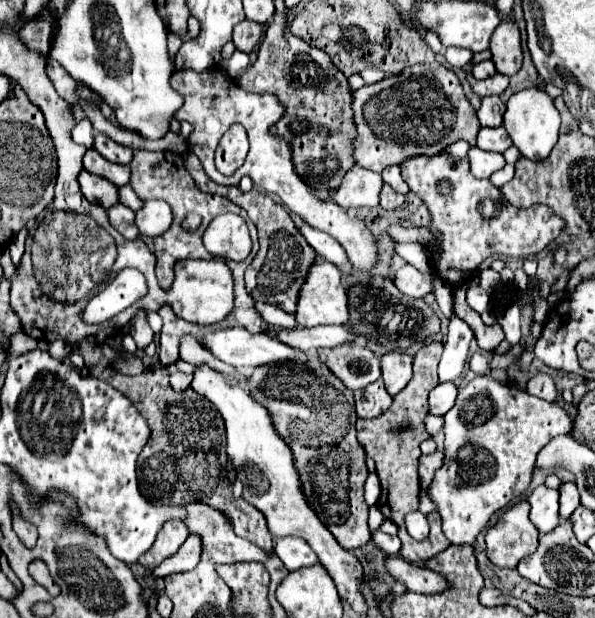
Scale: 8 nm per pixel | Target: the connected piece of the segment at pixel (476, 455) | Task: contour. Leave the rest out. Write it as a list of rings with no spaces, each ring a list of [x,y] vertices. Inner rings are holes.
[[[489,374],[475,376],[459,390],[455,406],[445,414],[445,458],[443,468],[437,470],[433,482],[427,486],[431,500],[443,518],[443,534],[451,544],[473,544],[477,534],[487,526],[489,518],[519,498],[531,484],[537,454],[551,438],[569,434],[573,428],[571,418],[557,404],[545,402],[537,396],[497,382]]]

